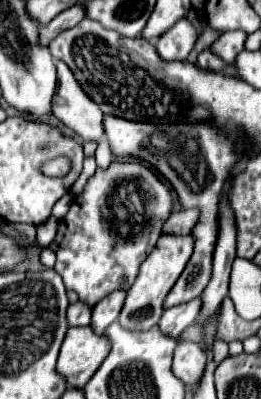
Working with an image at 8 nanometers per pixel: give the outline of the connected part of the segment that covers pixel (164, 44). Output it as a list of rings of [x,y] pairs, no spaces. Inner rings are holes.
[[[187,17],[179,19],[167,33],[163,33],[157,39],[157,53],[165,59],[165,61],[185,61],[189,57],[189,53],[193,51],[195,43],[199,39],[197,29],[191,25],[191,21]]]

